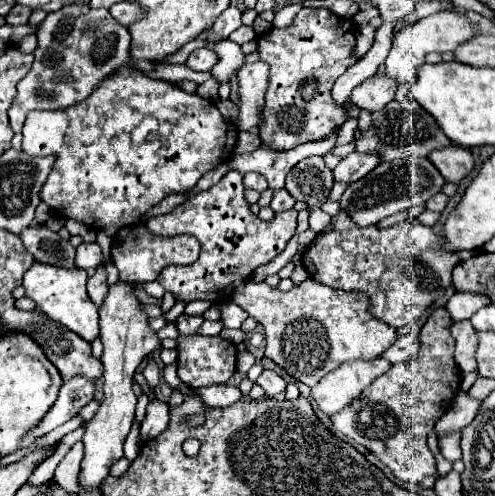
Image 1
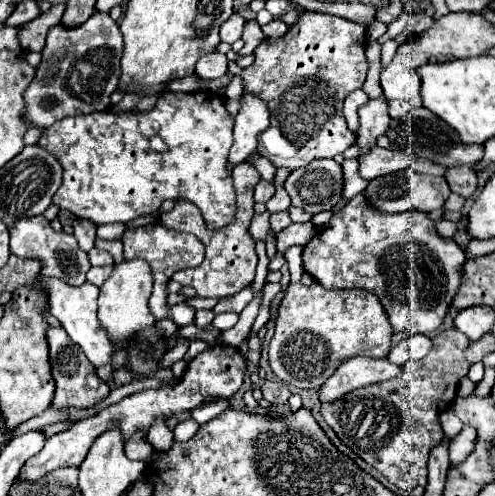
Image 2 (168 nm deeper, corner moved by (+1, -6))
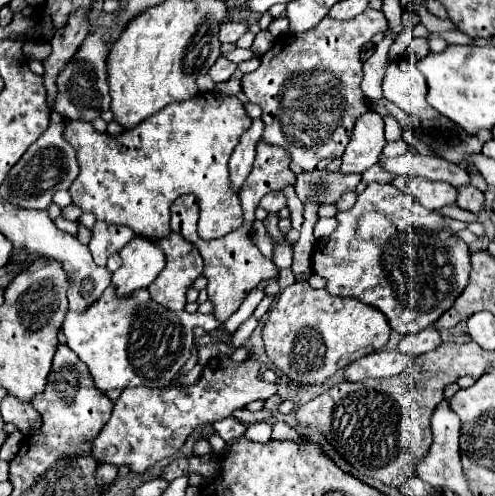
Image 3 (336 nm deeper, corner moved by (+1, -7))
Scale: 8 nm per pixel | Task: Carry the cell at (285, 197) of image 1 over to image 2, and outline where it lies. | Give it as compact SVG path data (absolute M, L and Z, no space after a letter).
M283 210L283 212L277 212L277 214L271 214L271 228L275 232L281 232L283 228L287 228L291 224L291 218L289 218L289 212Z

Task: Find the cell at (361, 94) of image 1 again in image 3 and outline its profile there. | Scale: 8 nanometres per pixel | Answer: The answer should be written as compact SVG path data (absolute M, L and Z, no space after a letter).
M375 111L361 115L353 127L351 141L345 147L341 173L363 173L379 161L385 147L383 137L383 117Z

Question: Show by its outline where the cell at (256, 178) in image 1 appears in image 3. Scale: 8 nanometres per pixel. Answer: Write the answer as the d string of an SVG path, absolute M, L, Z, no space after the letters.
M271 191L261 199L261 207L267 213L279 213L283 207L287 207L287 197L281 191Z

